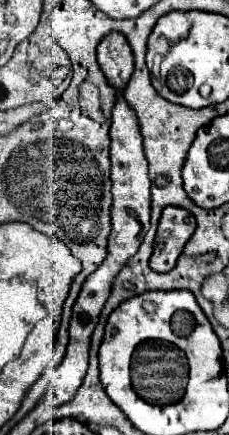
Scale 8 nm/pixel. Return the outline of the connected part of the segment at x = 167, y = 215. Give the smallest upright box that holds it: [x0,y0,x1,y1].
[149,206,195,272]

